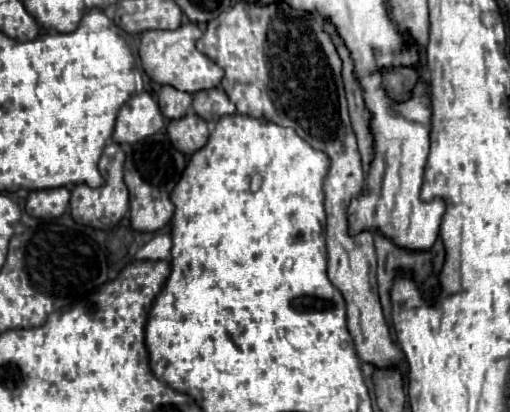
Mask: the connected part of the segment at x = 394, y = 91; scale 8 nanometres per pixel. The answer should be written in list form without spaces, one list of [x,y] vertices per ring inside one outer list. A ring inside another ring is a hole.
[[[394,69],[392,73],[386,73],[384,85],[386,85],[390,97],[394,97],[396,101],[404,101],[406,97],[410,97],[410,91],[412,91],[420,71],[422,69]]]

